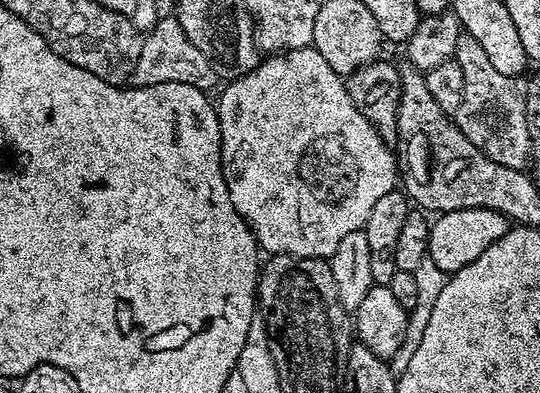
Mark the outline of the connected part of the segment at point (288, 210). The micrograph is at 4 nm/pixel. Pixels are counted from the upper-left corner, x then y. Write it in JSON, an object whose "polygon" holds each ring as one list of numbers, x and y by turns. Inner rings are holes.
{"polygon":[[311,47,306,49,290,49,287,52,277,53,261,60,254,71,246,75,237,77,235,81,227,82,223,86,225,89,219,90,220,101,215,102,218,123,220,124,220,158,222,159,222,175,226,179,226,187,230,191,230,203,234,203,234,211,242,215,242,219,252,229,252,234,256,237,256,243,265,254,275,255,285,253,291,257,322,257,330,259,334,251,338,251,338,243,346,239,354,231,364,228,366,219,370,219,370,210,382,195,386,195,390,190,398,185,398,157,390,150,389,142,384,141,378,135,378,131,354,107,354,103,348,94,348,86,345,78,336,73,318,55,318,51]]}

